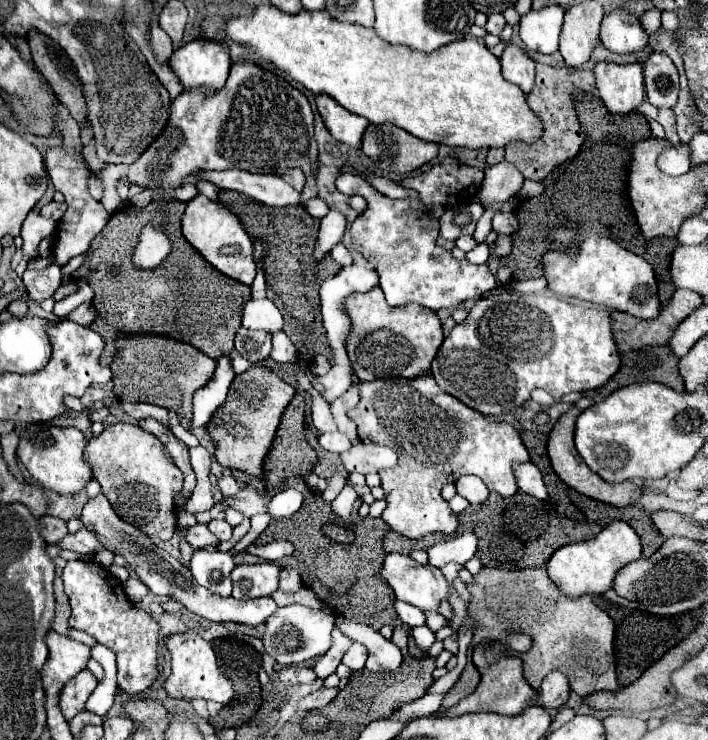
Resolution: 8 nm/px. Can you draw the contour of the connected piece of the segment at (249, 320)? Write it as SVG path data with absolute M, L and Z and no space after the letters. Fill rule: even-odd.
M250 298L242 312L242 326L248 330L266 330L272 334L282 330L282 314L268 298Z

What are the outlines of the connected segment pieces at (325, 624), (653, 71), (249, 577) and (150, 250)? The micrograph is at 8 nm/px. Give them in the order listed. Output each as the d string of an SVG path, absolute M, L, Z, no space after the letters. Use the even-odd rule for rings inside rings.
M288 604L280 606L270 620L266 620L266 632L264 632L264 650L282 666L290 664L302 664L306 660L312 660L316 656L326 654L326 650L332 644L332 626L334 616L326 614L324 610L312 610L302 604Z
M654 52L644 62L644 84L652 106L674 108L678 98L678 70L666 54Z
M262 562L262 564L242 564L232 570L232 596L238 600L248 600L248 598L260 598L260 596L270 596L278 588L278 576L280 568L272 562Z
M145 226L140 233L134 264L138 268L154 268L170 254L170 240L158 227Z

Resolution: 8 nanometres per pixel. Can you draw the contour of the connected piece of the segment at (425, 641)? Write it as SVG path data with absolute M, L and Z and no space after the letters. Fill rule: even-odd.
M424 624L424 626L418 626L418 628L414 628L412 630L412 636L414 636L414 640L416 640L416 644L426 652L428 648L430 648L430 644L436 640L434 638L434 632Z

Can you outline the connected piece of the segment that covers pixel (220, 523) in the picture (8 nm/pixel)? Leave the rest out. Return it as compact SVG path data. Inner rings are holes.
M212 520L212 522L208 524L208 528L210 528L210 532L212 532L220 542L226 542L226 540L232 538L232 526L226 524L224 520Z

